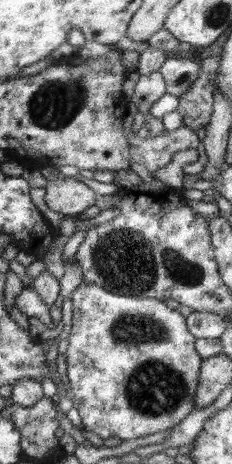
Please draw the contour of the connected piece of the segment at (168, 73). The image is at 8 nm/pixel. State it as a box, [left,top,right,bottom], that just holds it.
[159,59,201,97]

